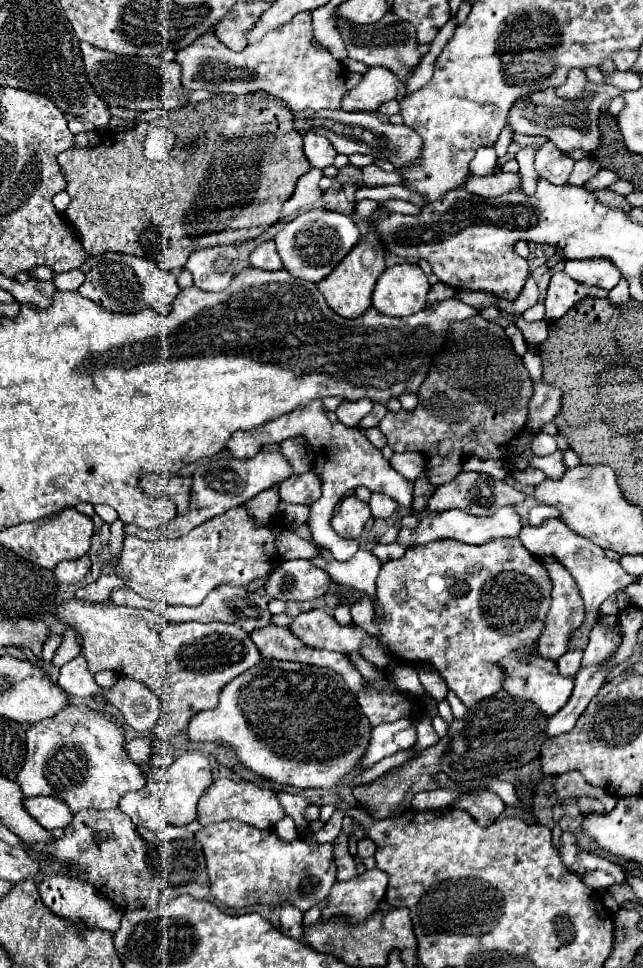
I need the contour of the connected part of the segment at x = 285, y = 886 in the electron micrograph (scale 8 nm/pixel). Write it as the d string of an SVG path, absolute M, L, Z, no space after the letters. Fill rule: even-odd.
M224 820L204 826L196 832L206 856L210 876L210 892L222 904L246 908L252 904L290 902L306 912L330 894L336 882L336 862L332 858L332 842L310 846L304 840L282 842L274 830L258 830L240 820Z

